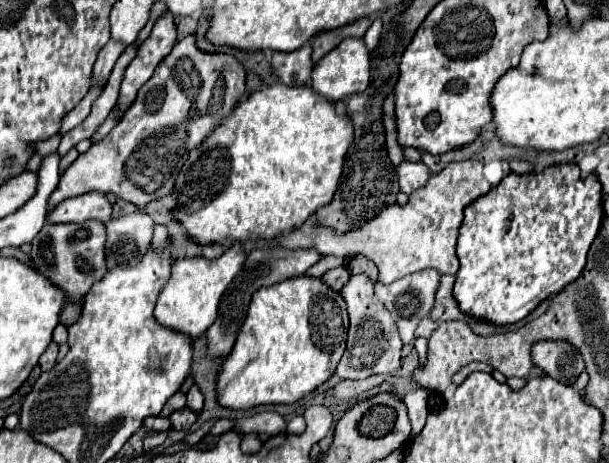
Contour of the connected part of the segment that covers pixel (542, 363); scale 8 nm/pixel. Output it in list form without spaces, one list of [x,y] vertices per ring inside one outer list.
[[[538,341],[532,347],[532,361],[546,375],[564,385],[574,385],[578,375],[584,371],[580,351],[568,341]]]

